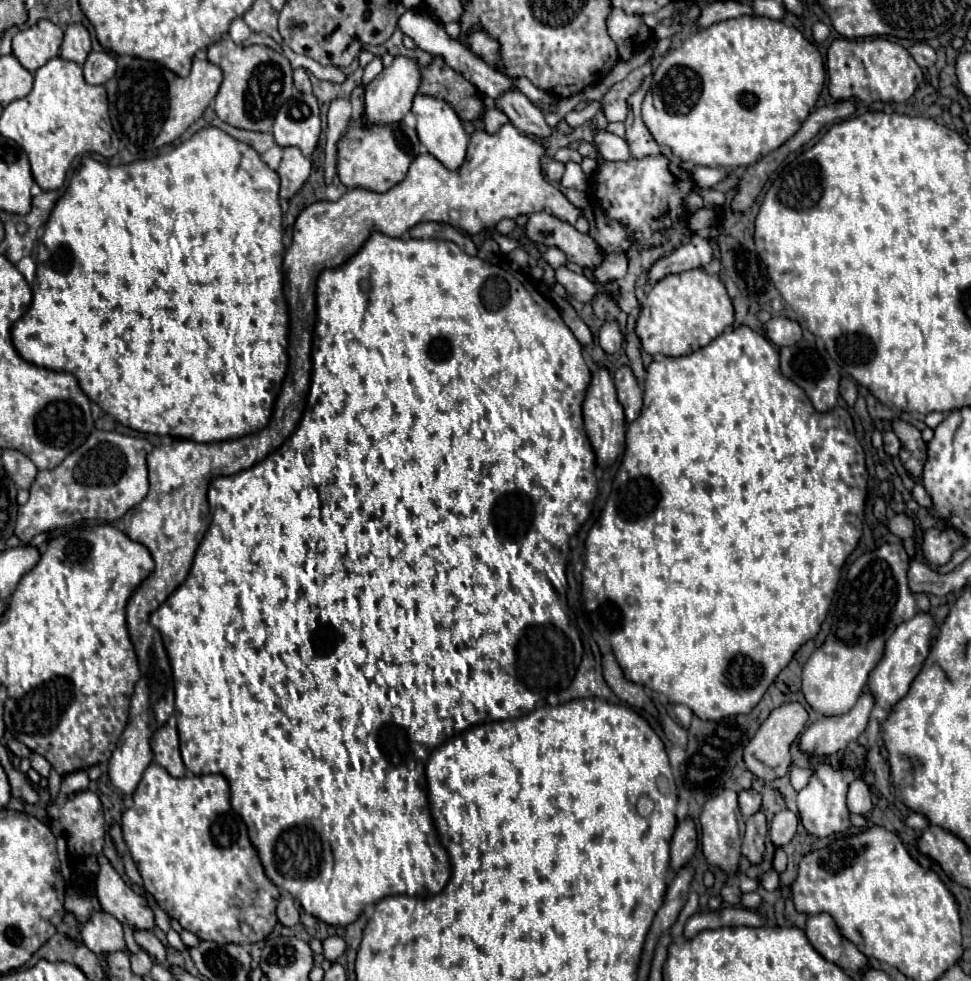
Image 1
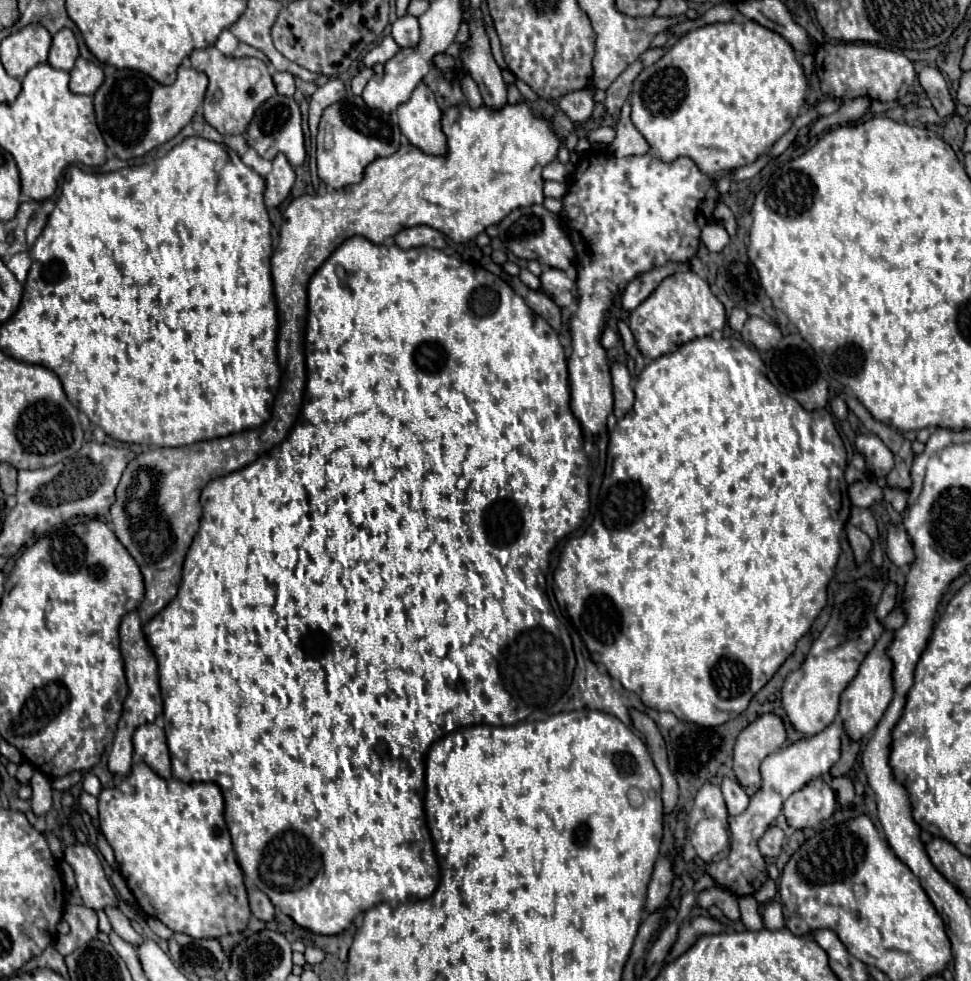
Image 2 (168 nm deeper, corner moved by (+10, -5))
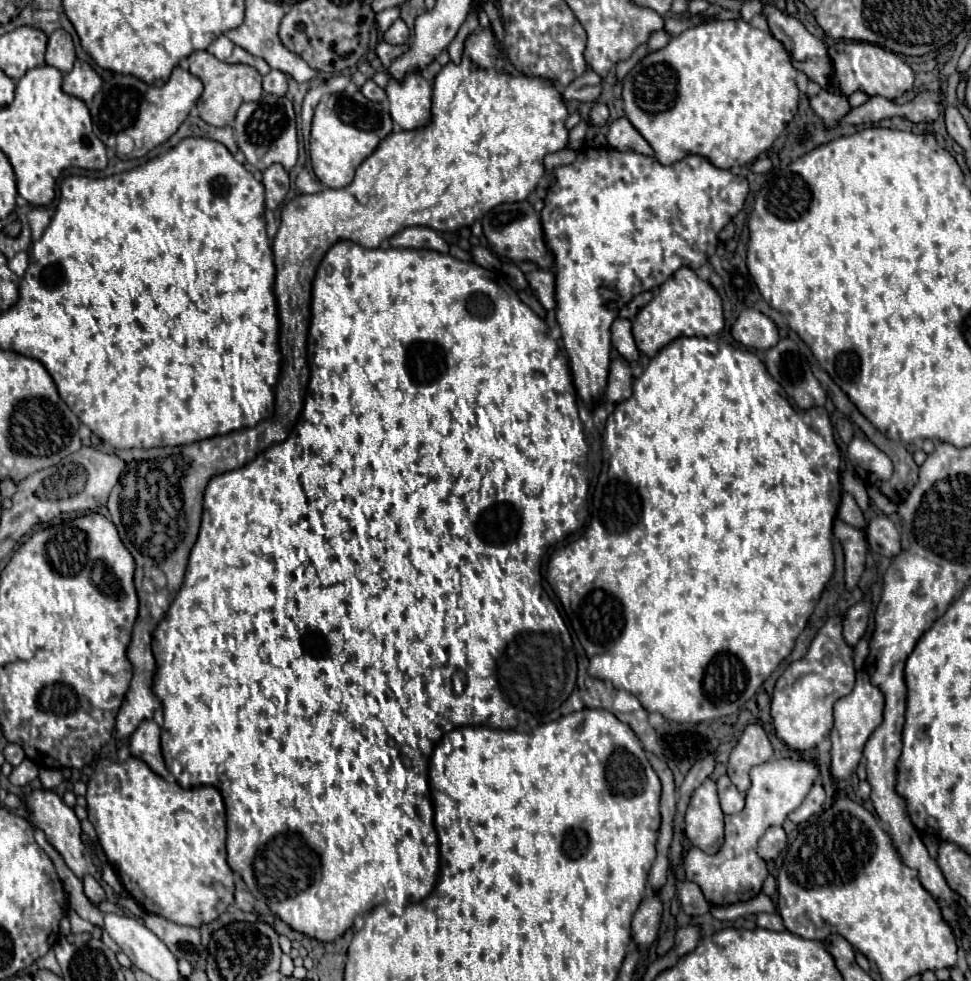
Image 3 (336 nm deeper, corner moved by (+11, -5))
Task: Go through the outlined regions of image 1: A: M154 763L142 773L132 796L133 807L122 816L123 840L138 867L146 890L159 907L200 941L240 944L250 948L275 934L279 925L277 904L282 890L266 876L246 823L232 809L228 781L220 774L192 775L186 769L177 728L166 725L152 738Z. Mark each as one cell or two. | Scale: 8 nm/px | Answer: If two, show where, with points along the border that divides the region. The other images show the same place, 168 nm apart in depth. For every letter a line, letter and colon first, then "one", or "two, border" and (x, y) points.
A: two, border (154, 762), (176, 777), (188, 772)

